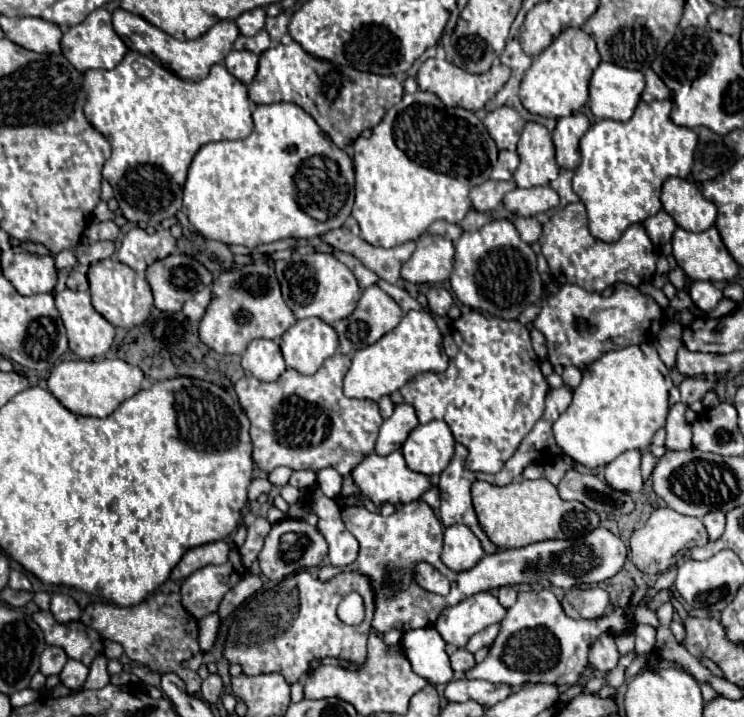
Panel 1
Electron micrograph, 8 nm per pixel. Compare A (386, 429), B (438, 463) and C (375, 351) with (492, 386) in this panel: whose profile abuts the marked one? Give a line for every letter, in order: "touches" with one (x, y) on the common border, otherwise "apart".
A: touches (413, 409)
B: touches (445, 423)
C: touches (418, 375)

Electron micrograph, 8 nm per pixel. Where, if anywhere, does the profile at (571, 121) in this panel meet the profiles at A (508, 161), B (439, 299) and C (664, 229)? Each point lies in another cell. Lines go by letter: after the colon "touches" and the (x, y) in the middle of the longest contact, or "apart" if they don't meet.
A: apart
B: apart
C: apart

